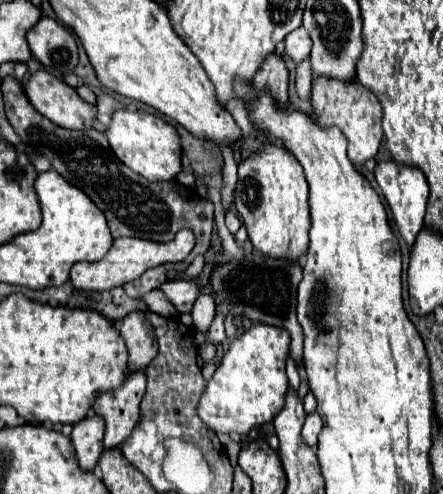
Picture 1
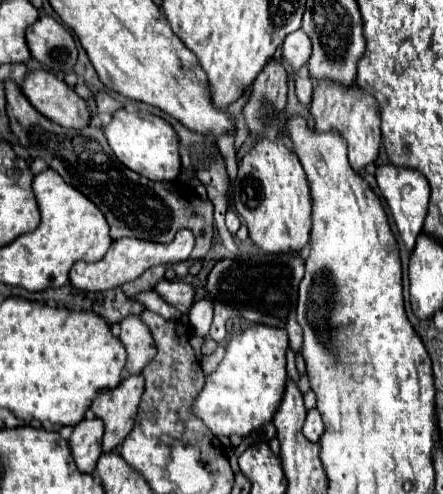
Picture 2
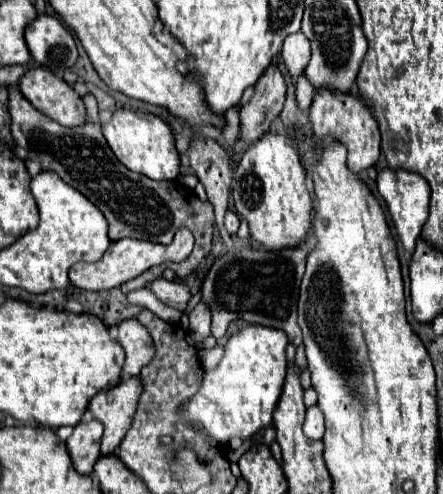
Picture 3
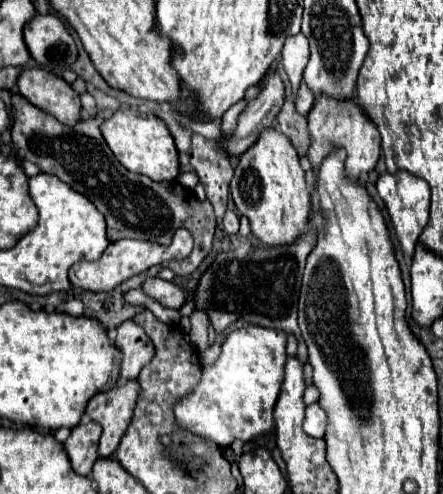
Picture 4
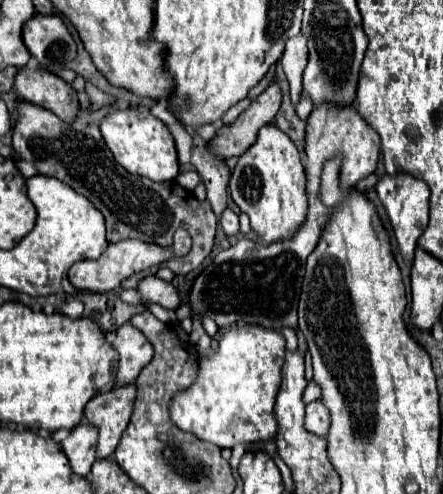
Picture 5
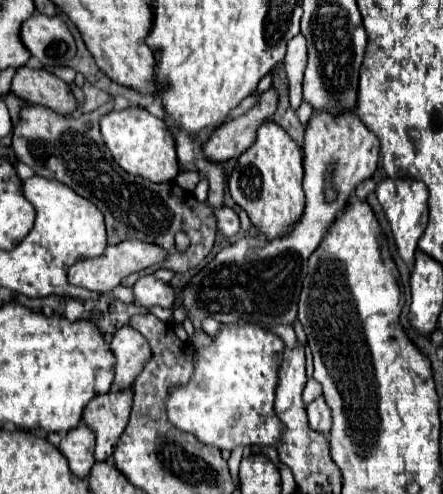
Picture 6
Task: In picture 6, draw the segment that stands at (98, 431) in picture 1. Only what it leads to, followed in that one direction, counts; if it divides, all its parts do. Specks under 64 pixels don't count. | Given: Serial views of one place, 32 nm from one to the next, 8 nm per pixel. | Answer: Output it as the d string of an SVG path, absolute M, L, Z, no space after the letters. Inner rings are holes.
M78 426L70 430L58 450L66 456L72 474L78 478L86 478L90 474L90 468L94 466L94 434L86 426Z

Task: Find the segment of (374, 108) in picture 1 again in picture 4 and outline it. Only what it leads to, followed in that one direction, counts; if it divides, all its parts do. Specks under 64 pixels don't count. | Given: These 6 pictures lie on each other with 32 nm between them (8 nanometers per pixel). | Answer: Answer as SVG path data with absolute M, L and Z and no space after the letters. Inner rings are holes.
M328 96L318 98L314 102L314 108L308 114L308 132L310 132L308 162L314 174L314 186L316 186L316 174L322 160L340 148L346 150L344 168L346 168L348 180L358 180L360 174L374 170L380 156L380 134L374 128L374 124L362 114L362 110L356 106L354 100L332 100Z

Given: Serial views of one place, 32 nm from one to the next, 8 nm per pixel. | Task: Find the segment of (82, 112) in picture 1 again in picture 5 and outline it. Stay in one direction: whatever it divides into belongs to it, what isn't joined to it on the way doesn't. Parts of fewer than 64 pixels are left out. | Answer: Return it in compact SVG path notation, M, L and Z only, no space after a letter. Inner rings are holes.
M20 68L14 78L14 92L20 100L48 108L66 122L80 108L74 88L44 68Z

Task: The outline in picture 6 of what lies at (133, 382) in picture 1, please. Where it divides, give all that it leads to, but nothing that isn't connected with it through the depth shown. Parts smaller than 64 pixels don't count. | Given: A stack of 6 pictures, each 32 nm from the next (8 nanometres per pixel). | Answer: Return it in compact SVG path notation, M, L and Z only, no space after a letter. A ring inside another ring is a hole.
M112 390L96 396L84 408L82 420L96 434L96 462L110 460L132 408L132 390Z

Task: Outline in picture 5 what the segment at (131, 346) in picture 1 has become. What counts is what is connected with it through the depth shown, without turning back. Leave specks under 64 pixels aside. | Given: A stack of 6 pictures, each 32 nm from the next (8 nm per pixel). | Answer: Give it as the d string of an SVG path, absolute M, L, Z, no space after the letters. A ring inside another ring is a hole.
M130 322L120 326L116 330L116 338L112 342L112 348L118 352L118 372L116 372L116 384L126 386L136 380L140 370L152 360L152 344L146 340L146 336L136 330Z

